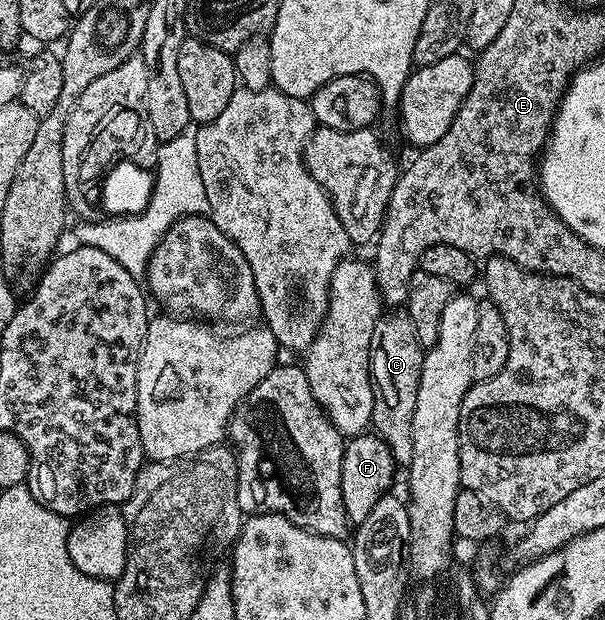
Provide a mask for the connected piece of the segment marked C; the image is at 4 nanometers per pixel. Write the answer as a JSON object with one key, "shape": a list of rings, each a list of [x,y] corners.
{"shape":[[[395,309],[392,315],[383,313],[373,331],[371,345],[371,383],[375,404],[370,426],[374,434],[389,445],[396,464],[413,461],[413,409],[417,409],[417,385],[421,381],[425,349],[417,341],[413,321],[406,310]]]}

